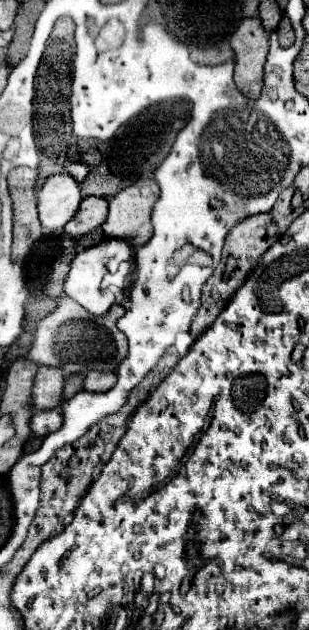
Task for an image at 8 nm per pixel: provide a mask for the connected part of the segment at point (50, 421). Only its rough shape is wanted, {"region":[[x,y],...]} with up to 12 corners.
{"region":[[39,411],[29,427],[35,437],[57,431],[63,423],[61,413]]}

